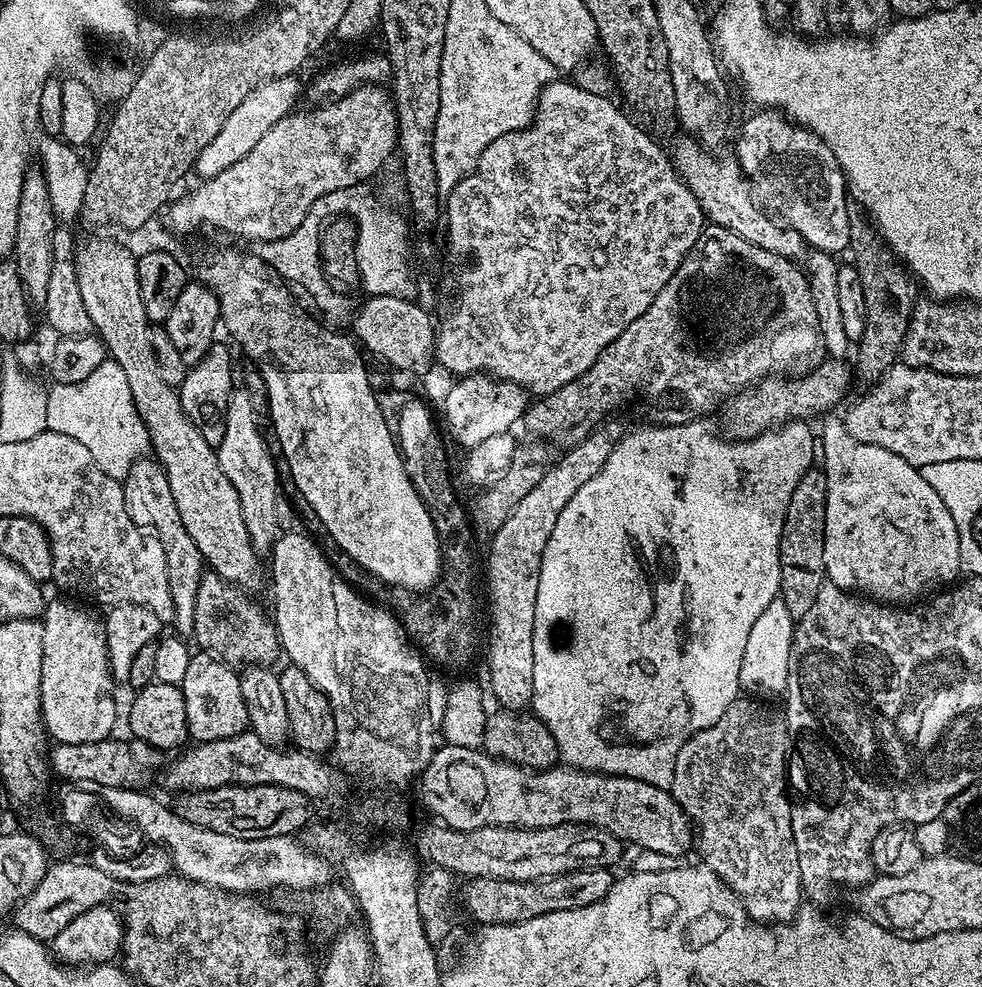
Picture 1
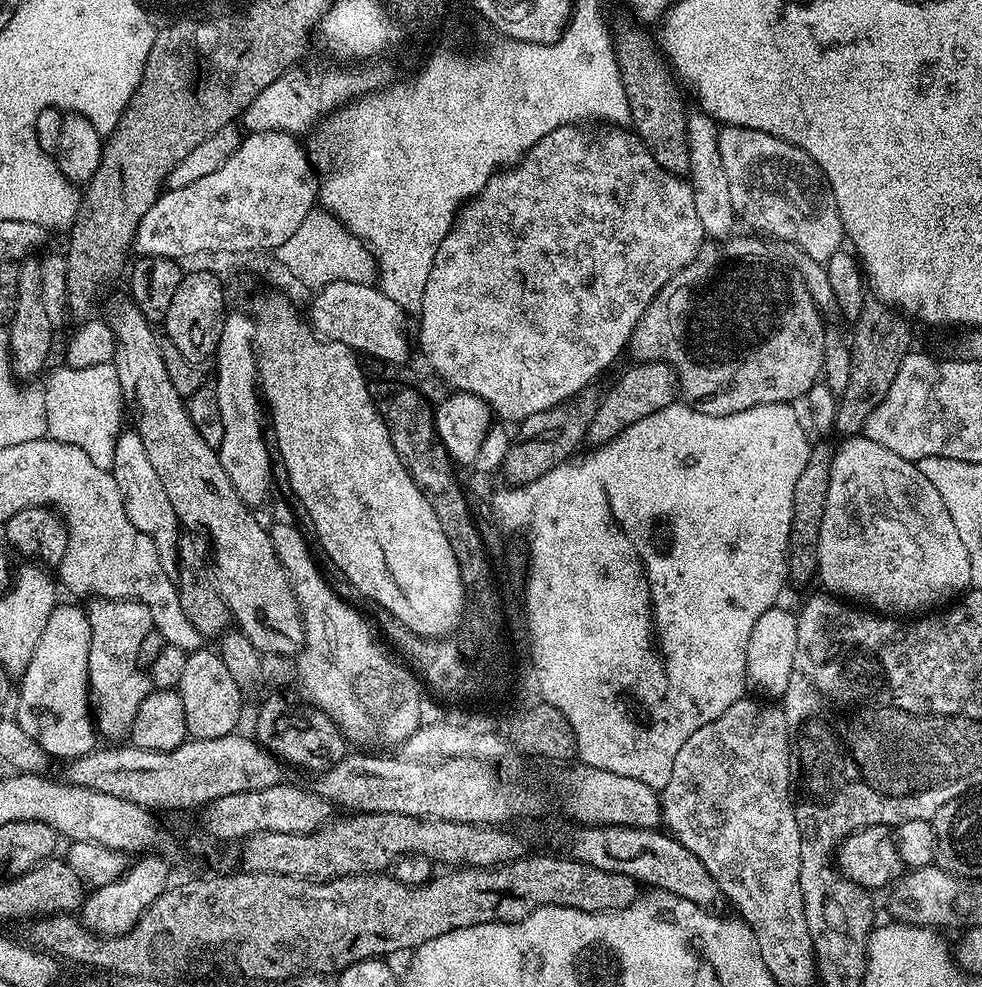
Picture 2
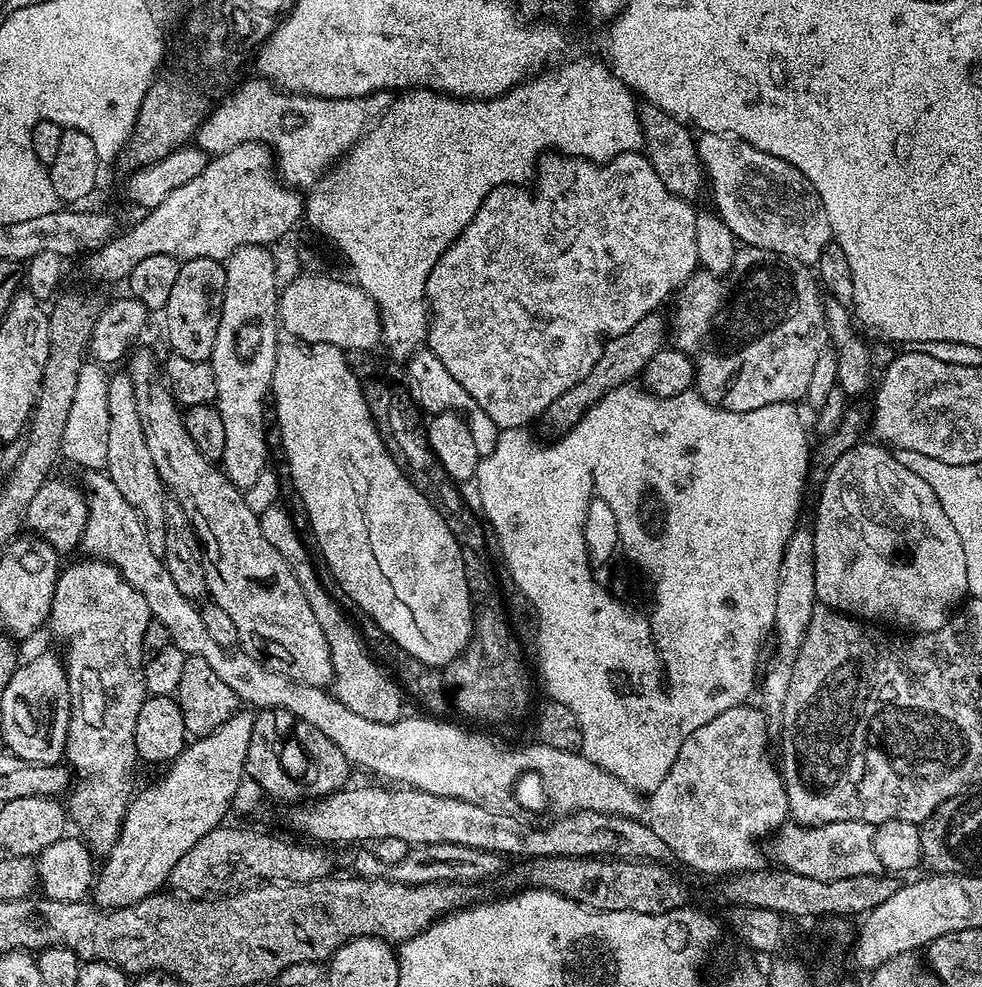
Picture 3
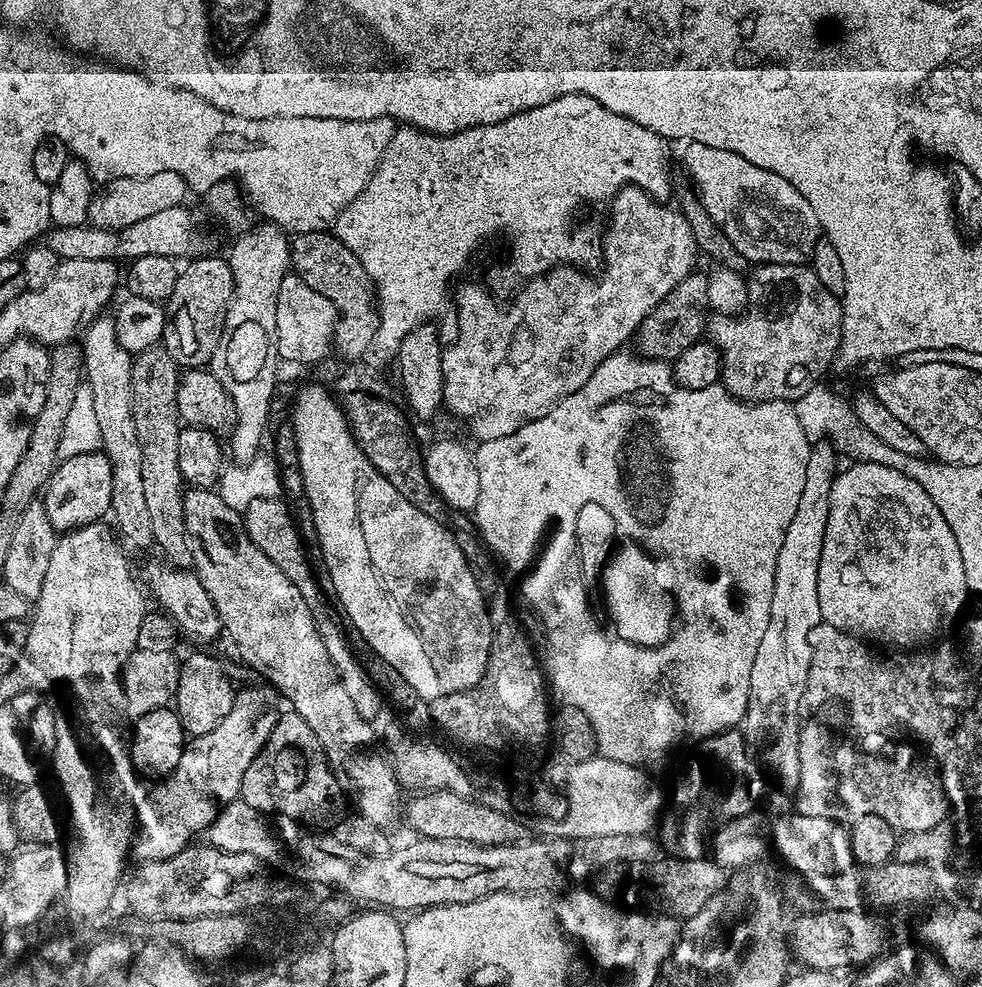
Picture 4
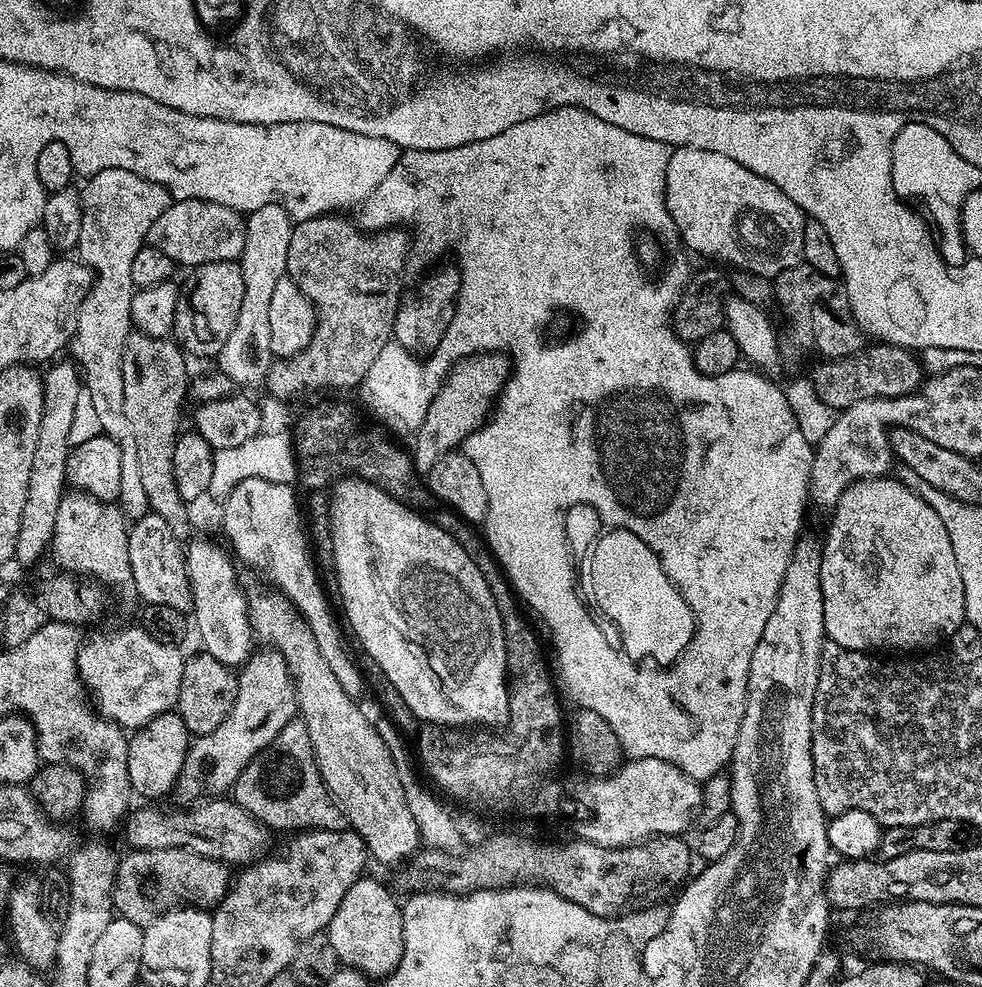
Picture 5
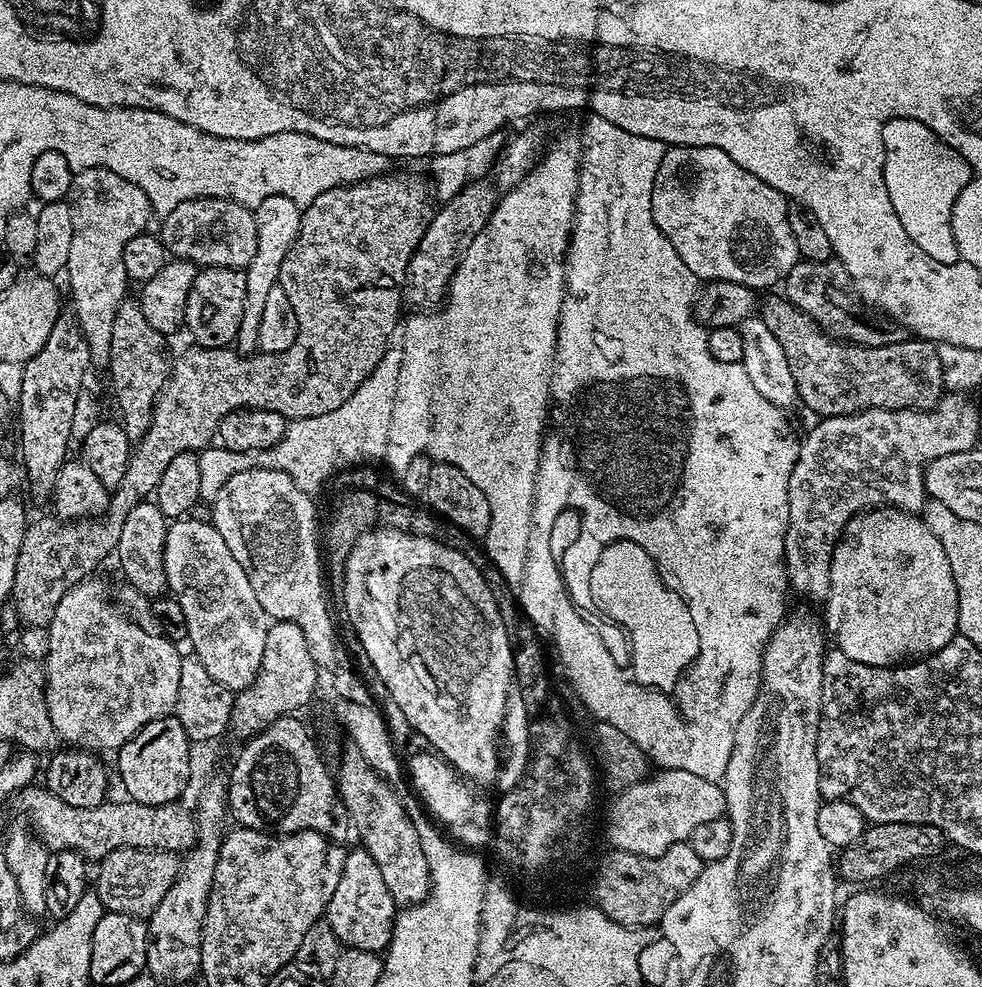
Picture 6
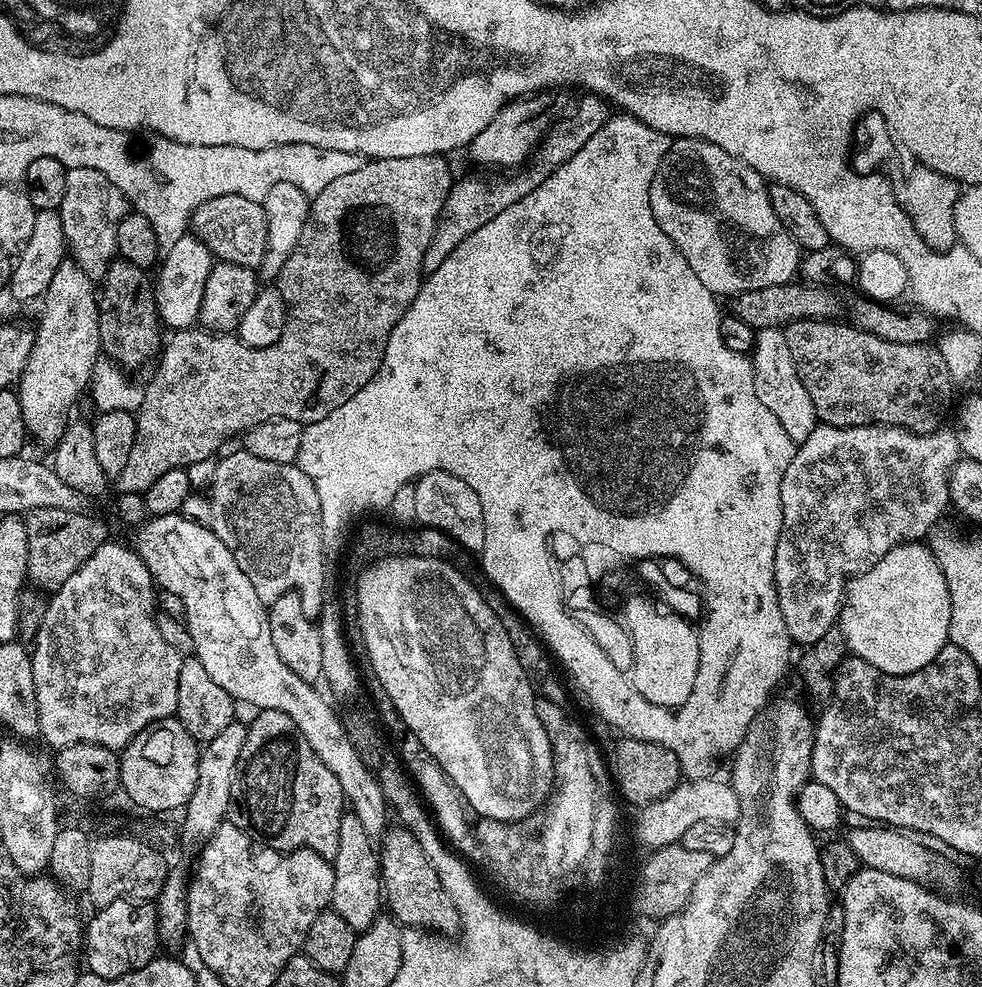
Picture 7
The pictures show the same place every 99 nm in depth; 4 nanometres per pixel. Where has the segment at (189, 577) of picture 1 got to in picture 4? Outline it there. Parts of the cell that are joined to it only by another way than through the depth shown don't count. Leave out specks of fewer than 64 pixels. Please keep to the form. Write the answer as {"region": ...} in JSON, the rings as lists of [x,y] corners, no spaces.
{"region":[[[111,315],[97,316],[83,329],[83,336],[84,380],[90,394],[94,394],[98,430],[102,430],[100,446],[108,455],[114,474],[111,515],[116,516],[115,527],[129,545],[132,543],[140,548],[151,549],[154,544],[154,526],[150,522],[150,513],[146,507],[146,497],[142,486],[142,446],[138,446],[138,430],[134,430],[134,410],[132,409],[130,374],[133,353],[126,351],[122,342],[118,342],[116,321]]]}

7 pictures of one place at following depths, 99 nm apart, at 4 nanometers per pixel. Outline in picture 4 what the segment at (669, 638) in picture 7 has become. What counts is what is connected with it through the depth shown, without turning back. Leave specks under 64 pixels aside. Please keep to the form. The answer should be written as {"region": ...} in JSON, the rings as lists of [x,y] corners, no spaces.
{"region":[[[633,541],[615,543],[602,565],[601,594],[603,607],[614,626],[613,633],[621,640],[644,647],[664,644],[675,625],[675,612],[670,592],[658,586],[653,576],[653,565],[644,558],[643,551]]]}

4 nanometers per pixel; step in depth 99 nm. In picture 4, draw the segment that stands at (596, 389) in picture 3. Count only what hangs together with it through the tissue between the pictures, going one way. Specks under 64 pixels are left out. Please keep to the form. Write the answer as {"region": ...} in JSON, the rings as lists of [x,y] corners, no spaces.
{"region":[[[694,270],[682,278],[682,282],[678,282],[678,286],[674,286],[674,290],[670,290],[670,294],[666,294],[666,298],[662,298],[654,310],[650,310],[650,314],[646,314],[636,329],[634,344],[641,348],[639,351],[647,359],[675,362],[682,350],[701,343],[709,319],[708,278],[703,271],[700,273],[700,270]]]}

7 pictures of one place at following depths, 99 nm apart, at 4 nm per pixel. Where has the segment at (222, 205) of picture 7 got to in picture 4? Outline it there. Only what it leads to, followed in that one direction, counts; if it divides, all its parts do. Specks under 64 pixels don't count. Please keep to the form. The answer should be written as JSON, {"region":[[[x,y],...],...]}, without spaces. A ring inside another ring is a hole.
{"region":[[[188,206],[158,210],[158,214],[150,214],[150,218],[142,218],[142,222],[134,222],[134,226],[122,229],[97,228],[91,223],[65,228],[53,227],[47,233],[46,243],[50,250],[61,260],[74,258],[98,258],[131,262],[146,254],[162,254],[173,258],[195,258],[209,251],[208,236],[202,225],[196,221],[194,213]],[[124,260],[124,261],[123,261]]]}

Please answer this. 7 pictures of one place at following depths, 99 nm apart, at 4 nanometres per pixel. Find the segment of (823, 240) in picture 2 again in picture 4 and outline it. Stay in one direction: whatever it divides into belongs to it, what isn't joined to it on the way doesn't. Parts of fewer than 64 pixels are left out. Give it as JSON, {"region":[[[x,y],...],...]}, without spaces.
{"region":[[[702,142],[685,143],[684,168],[710,218],[723,228],[726,238],[753,265],[808,264],[822,229],[814,206],[782,174],[746,162],[742,154],[714,150]]]}

